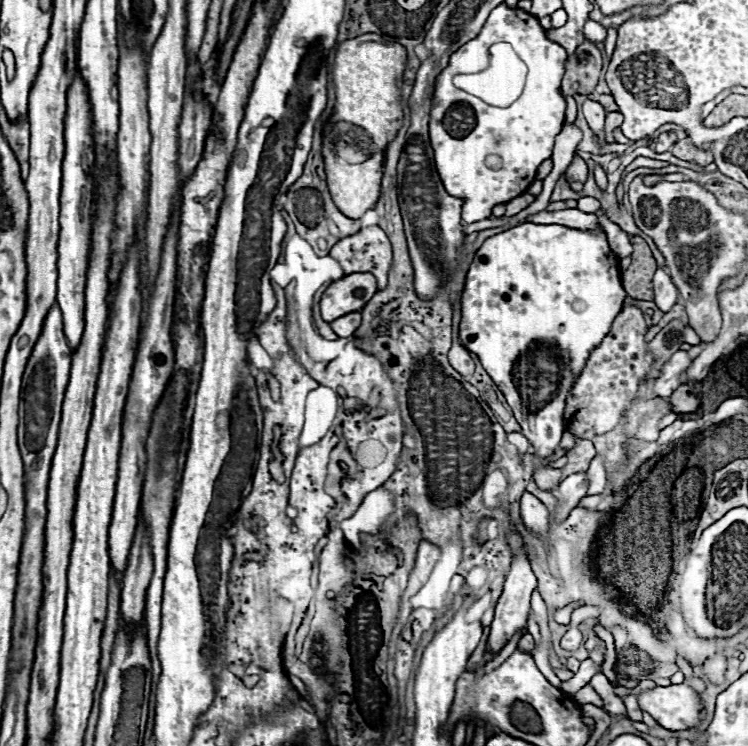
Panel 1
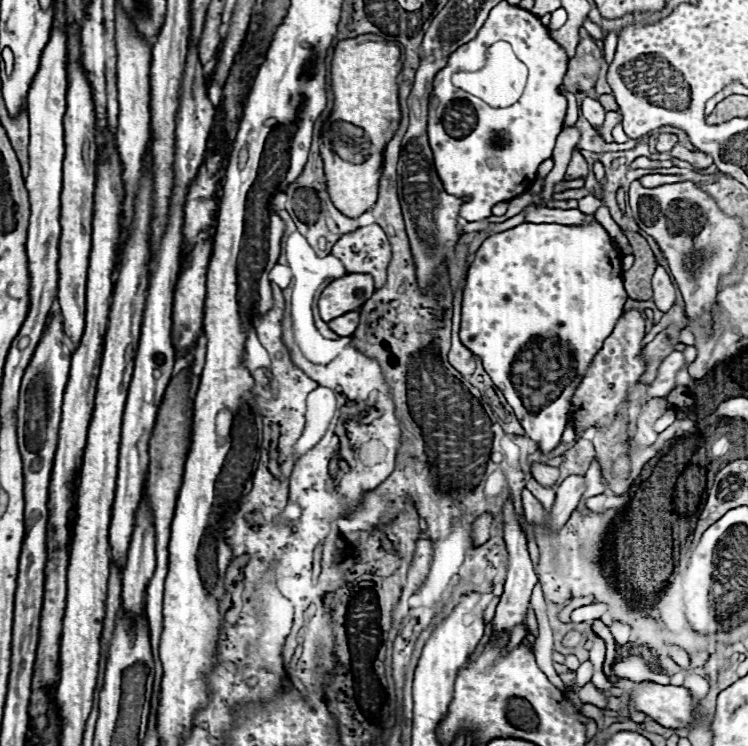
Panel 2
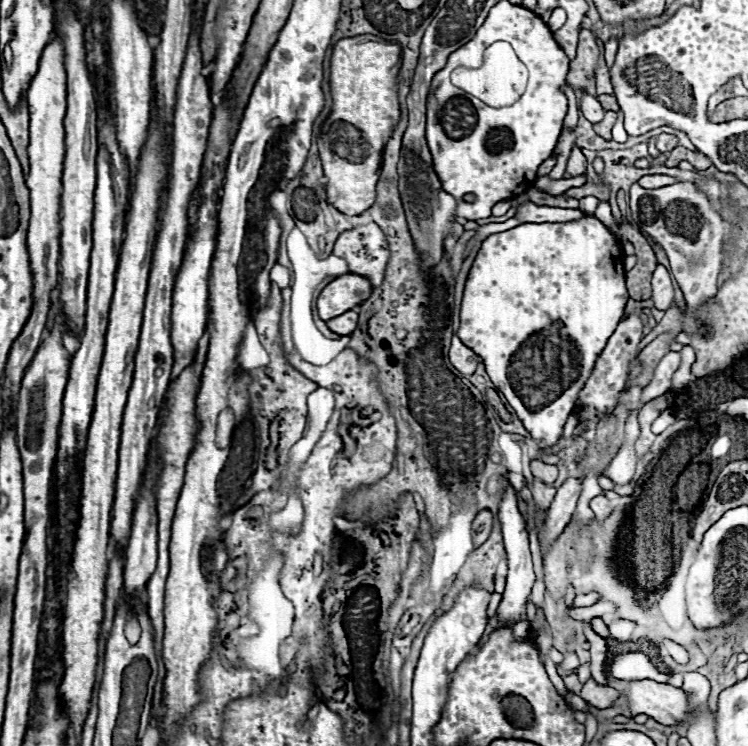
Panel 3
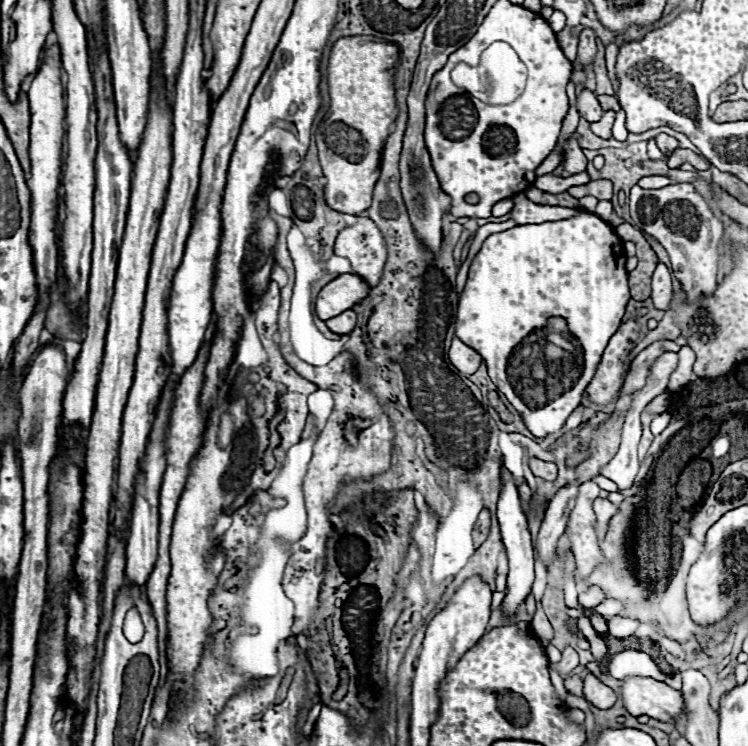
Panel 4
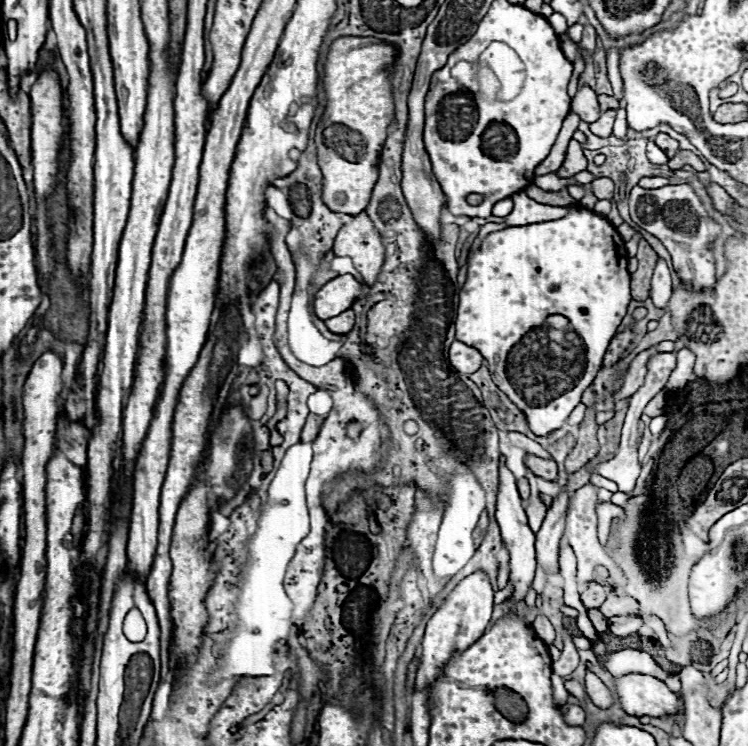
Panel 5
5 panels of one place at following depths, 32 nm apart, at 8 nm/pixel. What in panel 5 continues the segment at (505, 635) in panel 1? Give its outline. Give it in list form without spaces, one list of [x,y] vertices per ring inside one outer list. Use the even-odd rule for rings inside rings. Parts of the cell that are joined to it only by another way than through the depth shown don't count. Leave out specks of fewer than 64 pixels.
[[[500,456],[500,484],[498,484],[498,508],[496,508],[496,520],[502,530],[502,540],[510,548],[510,580],[514,582],[514,594],[510,600],[520,600],[526,596],[528,586],[534,580],[534,570],[536,570],[536,558],[534,558],[534,532],[528,526],[526,512],[522,506],[522,498],[516,488],[516,478],[506,466],[506,458]]]

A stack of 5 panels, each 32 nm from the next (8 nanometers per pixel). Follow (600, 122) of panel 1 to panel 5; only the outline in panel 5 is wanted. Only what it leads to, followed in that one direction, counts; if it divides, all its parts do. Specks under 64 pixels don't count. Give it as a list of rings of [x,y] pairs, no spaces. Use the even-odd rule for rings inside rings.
[[[580,84],[576,96],[572,98],[572,112],[580,116],[584,122],[594,122],[600,118],[600,108],[598,108],[598,98],[596,92],[588,84]]]

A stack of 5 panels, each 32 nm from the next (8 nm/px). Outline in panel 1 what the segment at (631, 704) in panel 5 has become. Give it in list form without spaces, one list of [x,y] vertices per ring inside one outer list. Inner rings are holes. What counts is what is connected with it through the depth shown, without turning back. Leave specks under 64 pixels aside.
[[[688,684],[656,686],[636,694],[642,712],[648,712],[660,726],[668,730],[688,730],[706,716],[702,700]]]

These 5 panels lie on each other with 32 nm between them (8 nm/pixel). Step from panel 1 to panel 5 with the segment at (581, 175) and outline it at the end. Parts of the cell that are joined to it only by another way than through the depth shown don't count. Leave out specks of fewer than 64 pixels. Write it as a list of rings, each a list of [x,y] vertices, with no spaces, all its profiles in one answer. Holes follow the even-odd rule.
[[[570,140],[568,152],[566,152],[566,160],[562,164],[562,168],[556,172],[558,178],[572,178],[578,172],[586,170],[586,156],[582,154],[582,146],[576,140]]]

